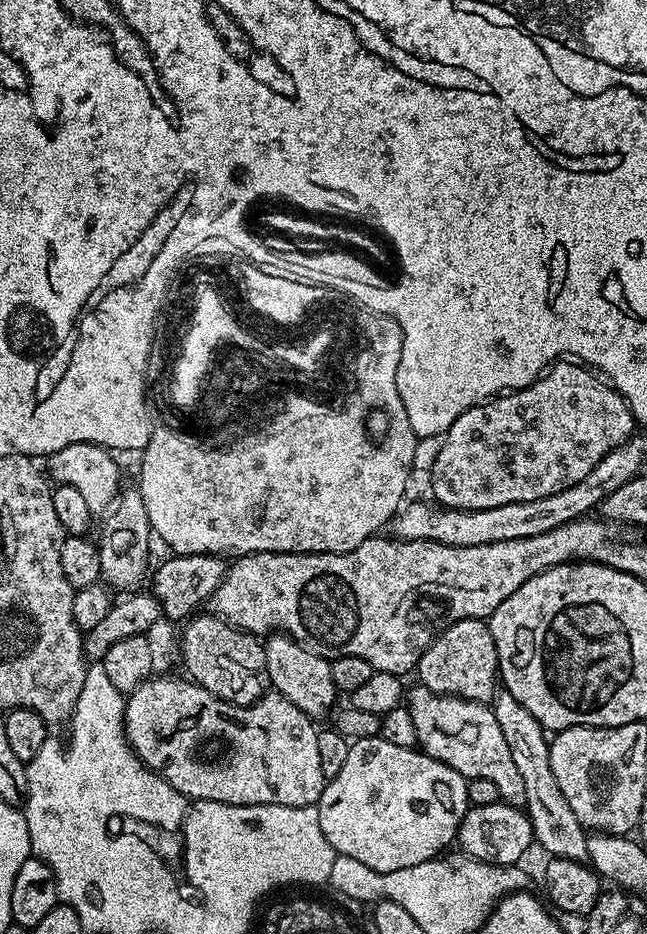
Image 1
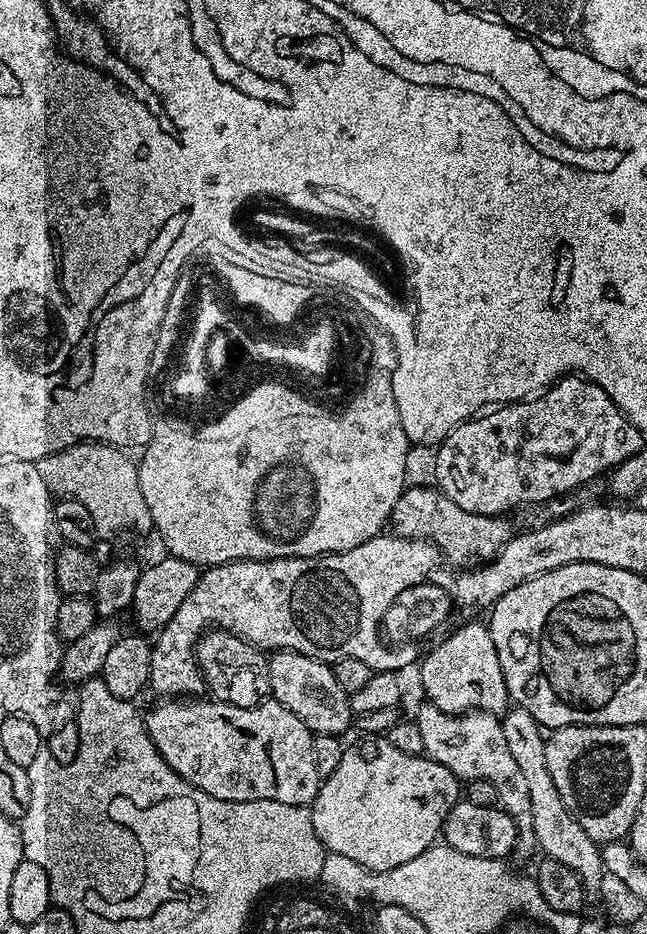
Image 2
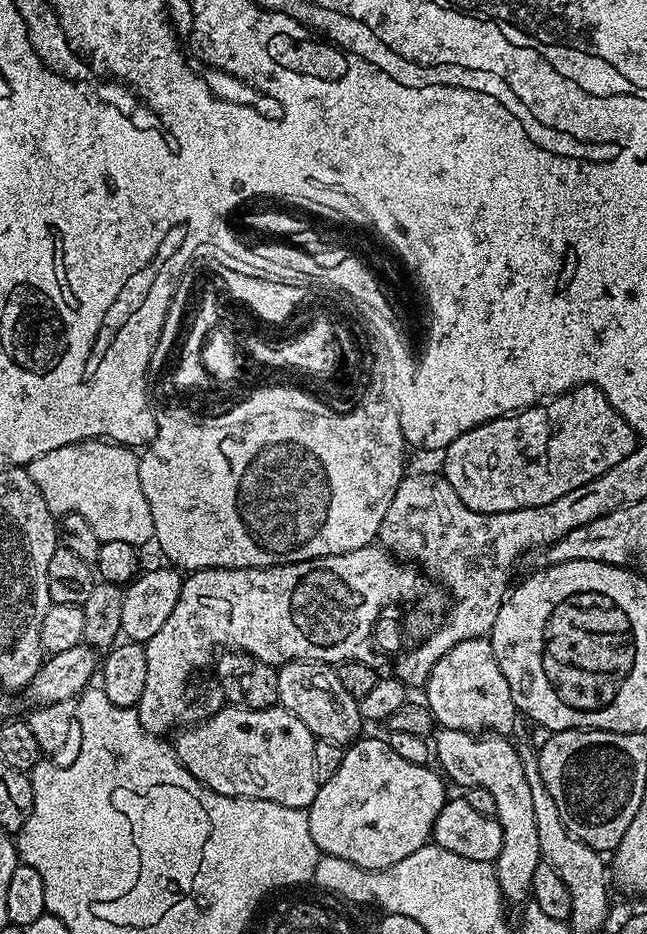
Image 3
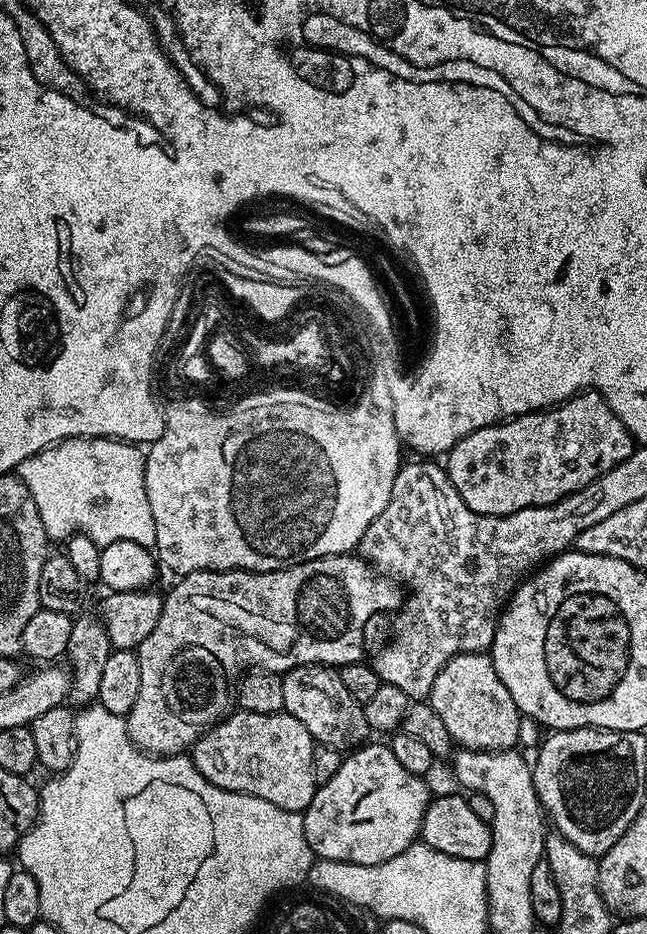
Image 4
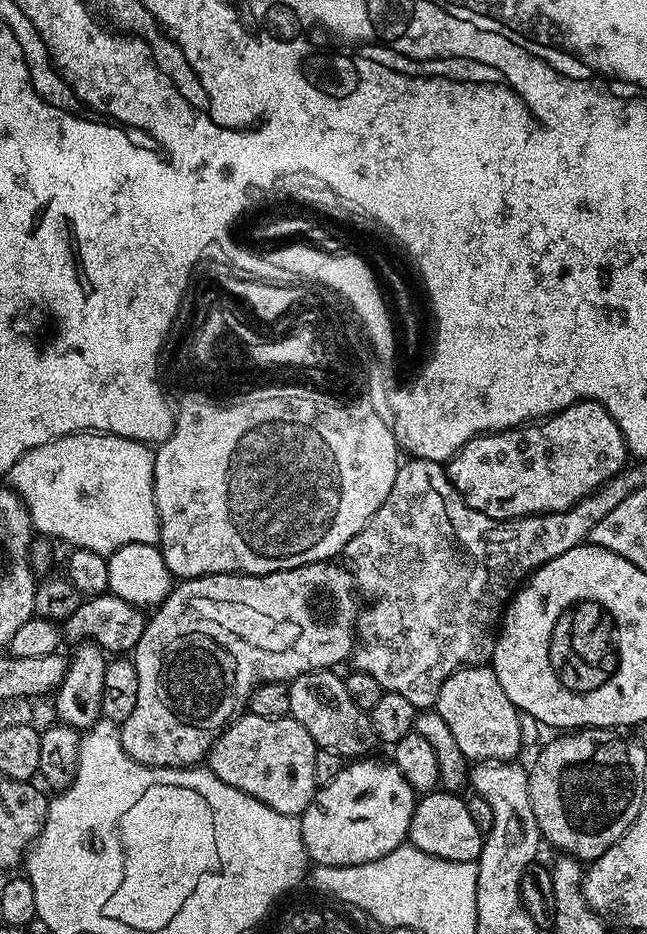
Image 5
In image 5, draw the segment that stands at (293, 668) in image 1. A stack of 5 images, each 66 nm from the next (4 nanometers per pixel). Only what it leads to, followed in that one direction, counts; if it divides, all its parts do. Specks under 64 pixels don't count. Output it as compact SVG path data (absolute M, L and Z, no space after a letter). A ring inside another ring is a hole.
M332 670L308 672L305 676L288 684L290 694L290 715L310 734L317 749L329 748L346 758L364 758L375 744L378 737L372 728L369 713L362 711L350 698L344 680L336 677Z

